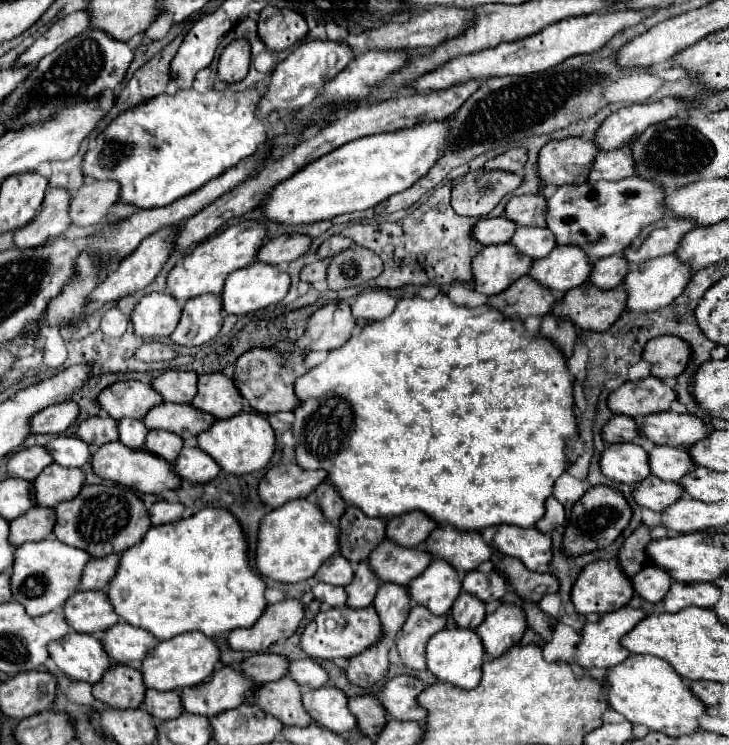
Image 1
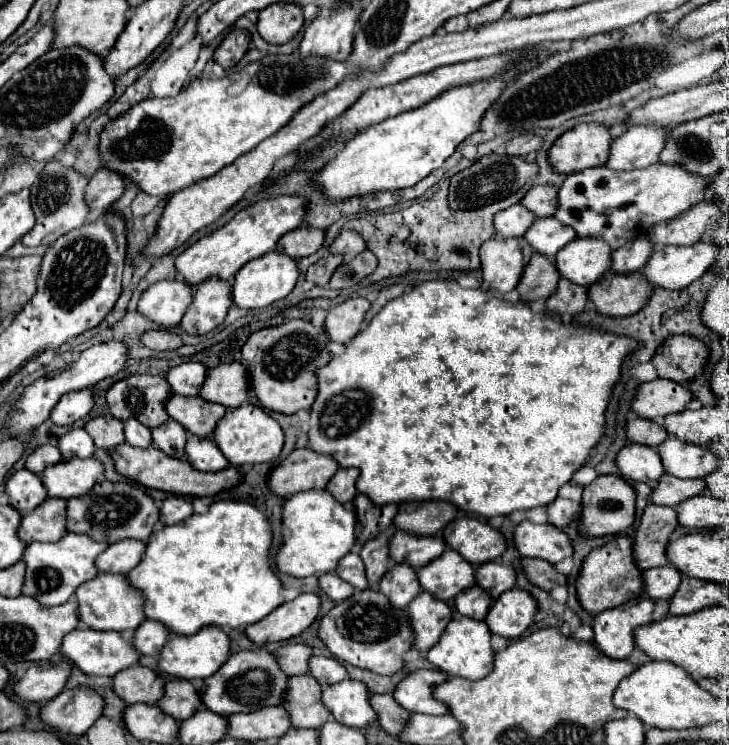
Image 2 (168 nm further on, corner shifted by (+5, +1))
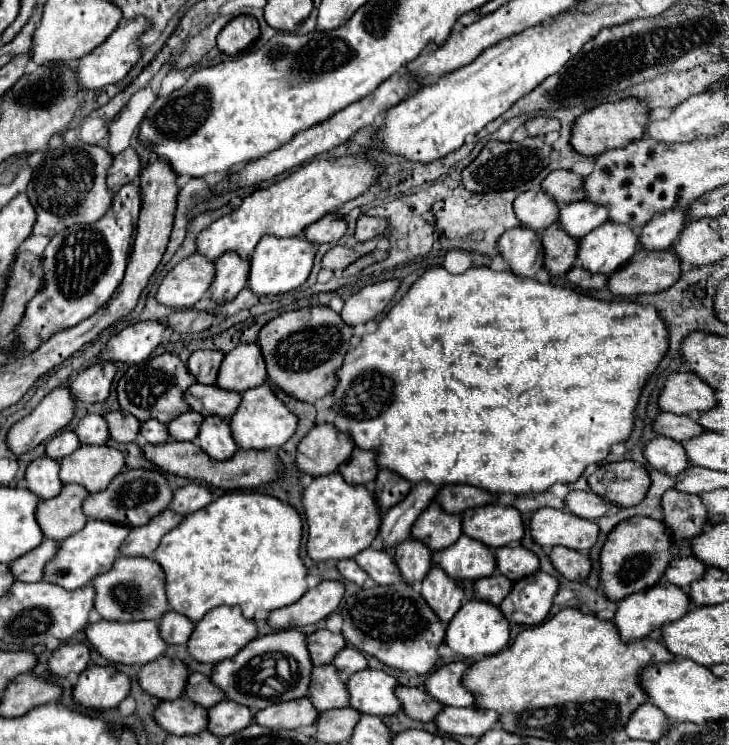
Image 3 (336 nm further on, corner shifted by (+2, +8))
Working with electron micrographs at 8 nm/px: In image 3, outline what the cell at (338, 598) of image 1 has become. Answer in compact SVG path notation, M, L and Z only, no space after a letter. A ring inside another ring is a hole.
M343 559L343 561L339 561L339 563L337 563L337 569L339 569L339 573L341 573L345 579L357 583L359 587L361 587L361 585L365 583L365 579L367 579L367 573L365 573L359 565L355 565L355 559Z

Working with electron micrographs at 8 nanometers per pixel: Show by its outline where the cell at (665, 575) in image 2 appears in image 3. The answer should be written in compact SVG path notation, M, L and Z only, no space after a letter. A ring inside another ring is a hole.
M683 557L683 559L675 559L667 571L665 577L669 579L669 583L675 583L679 587L689 587L693 581L701 579L705 573L705 563L701 563L697 557Z

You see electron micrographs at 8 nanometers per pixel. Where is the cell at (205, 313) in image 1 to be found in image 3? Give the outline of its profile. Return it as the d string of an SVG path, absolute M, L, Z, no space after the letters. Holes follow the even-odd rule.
M229 251L227 255L221 255L215 263L217 273L211 285L211 295L217 303L231 301L241 289L247 287L247 271L249 271L249 259L239 259L235 251Z

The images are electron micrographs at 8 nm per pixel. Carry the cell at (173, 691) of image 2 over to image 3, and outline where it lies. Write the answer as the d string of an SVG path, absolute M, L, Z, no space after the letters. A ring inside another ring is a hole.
M191 673L185 687L185 695L205 709L211 709L213 705L225 699L223 691L219 691L219 687L215 687L215 683L211 683L211 679L203 673Z

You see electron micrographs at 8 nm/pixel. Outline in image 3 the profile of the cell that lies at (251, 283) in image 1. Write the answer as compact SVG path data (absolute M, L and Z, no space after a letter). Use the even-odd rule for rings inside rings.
M275 235L263 237L251 257L251 273L249 273L251 291L257 295L279 295L301 287L311 273L315 253L317 247L311 241L307 241L303 235L287 239L275 239Z

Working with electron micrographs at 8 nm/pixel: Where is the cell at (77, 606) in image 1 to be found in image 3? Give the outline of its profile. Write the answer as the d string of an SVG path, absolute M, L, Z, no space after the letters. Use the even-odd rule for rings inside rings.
M119 557L111 571L97 575L93 579L97 597L95 609L107 621L141 621L141 619L161 619L167 613L165 579L159 563L147 557Z

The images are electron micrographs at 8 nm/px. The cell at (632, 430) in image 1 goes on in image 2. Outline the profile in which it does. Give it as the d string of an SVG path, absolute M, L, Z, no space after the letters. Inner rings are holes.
M632 418L632 420L628 420L628 424L626 424L626 436L628 436L630 442L636 442L636 444L646 444L646 442L650 442L650 444L646 444L646 446L656 448L668 434L666 434L666 430L664 430L660 424L652 422L652 420Z

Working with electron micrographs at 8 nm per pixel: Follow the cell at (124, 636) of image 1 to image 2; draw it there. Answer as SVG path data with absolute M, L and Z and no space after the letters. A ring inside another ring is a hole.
M144 620L132 634L132 646L140 654L156 656L160 652L160 648L164 646L166 638L168 638L168 630L164 630L164 626L160 622Z

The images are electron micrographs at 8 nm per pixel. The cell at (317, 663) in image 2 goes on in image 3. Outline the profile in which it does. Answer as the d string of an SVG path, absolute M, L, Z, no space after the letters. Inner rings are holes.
M345 647L343 651L339 651L339 655L333 659L333 665L345 673L347 677L351 677L357 671L367 669L367 659L363 655L363 651L355 649L355 647Z

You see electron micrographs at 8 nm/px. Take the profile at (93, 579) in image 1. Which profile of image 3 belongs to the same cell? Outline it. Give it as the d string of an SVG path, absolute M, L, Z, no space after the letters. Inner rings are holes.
M165 509L155 519L151 519L147 525L131 529L129 537L121 545L121 555L127 555L127 557L151 557L155 547L159 547L161 537L165 533L169 533L171 529L175 529L183 519L185 519L183 515L175 515L175 511Z

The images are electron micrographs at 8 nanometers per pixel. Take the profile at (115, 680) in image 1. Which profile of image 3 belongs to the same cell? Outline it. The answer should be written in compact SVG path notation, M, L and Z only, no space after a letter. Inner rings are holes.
M159 657L139 671L141 687L159 699L177 699L187 683L189 669L183 661L171 657Z

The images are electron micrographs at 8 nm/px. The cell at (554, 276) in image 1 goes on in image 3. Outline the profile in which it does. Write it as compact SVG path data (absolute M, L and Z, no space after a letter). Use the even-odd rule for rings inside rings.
M607 221L581 239L577 257L587 271L611 275L633 257L637 247L639 235L635 229Z

